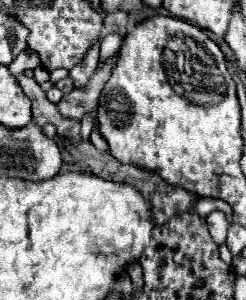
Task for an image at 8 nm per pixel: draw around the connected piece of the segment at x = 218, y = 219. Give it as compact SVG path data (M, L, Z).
M212 211L208 217L206 217L206 223L208 223L208 229L210 229L210 235L212 239L222 245L226 241L226 233L228 233L228 227L230 223L226 221L224 213L222 211Z

